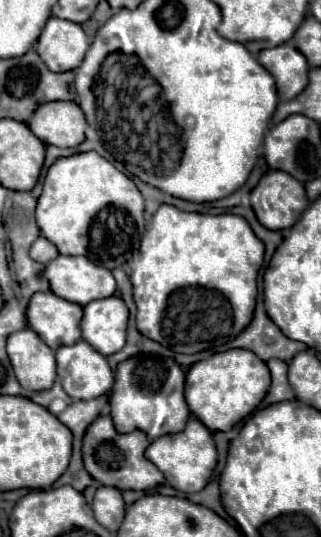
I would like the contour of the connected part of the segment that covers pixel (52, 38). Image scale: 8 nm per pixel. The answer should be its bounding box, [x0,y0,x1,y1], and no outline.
[37,16,89,72]

